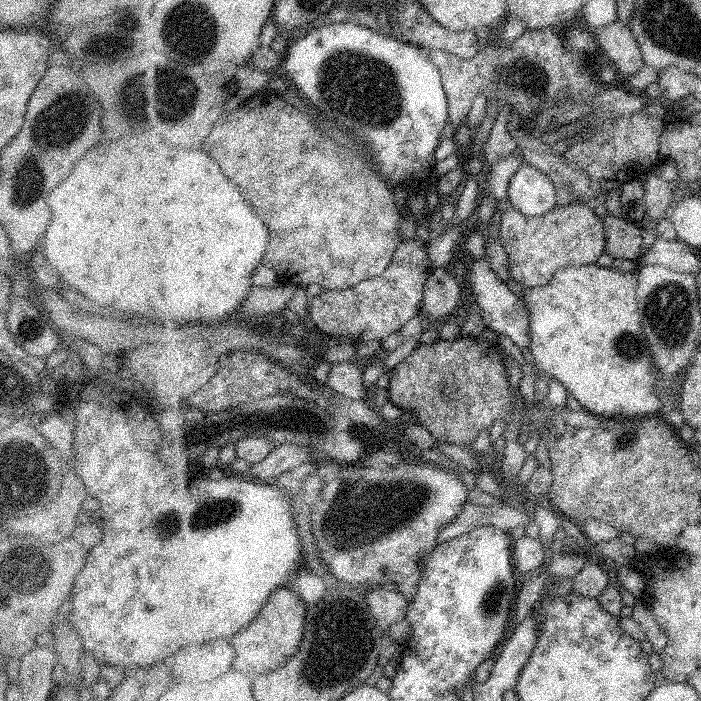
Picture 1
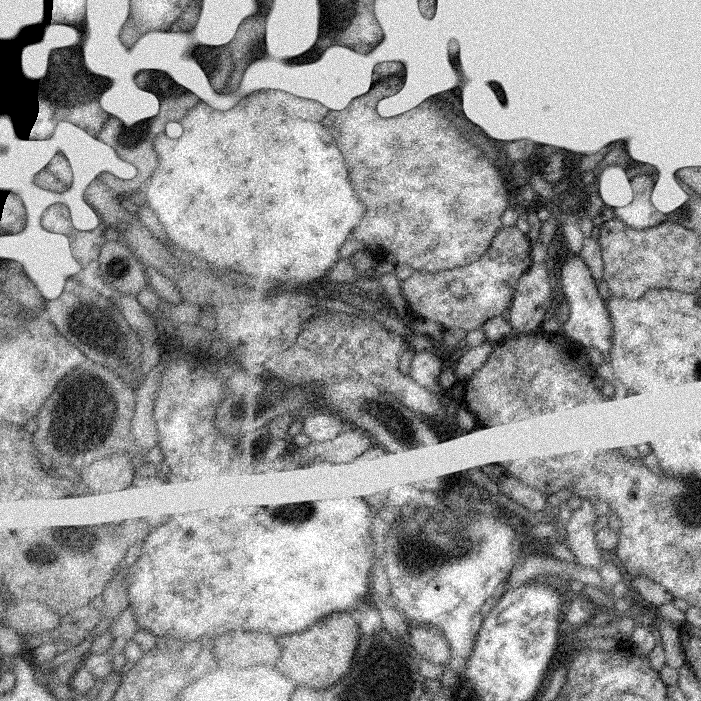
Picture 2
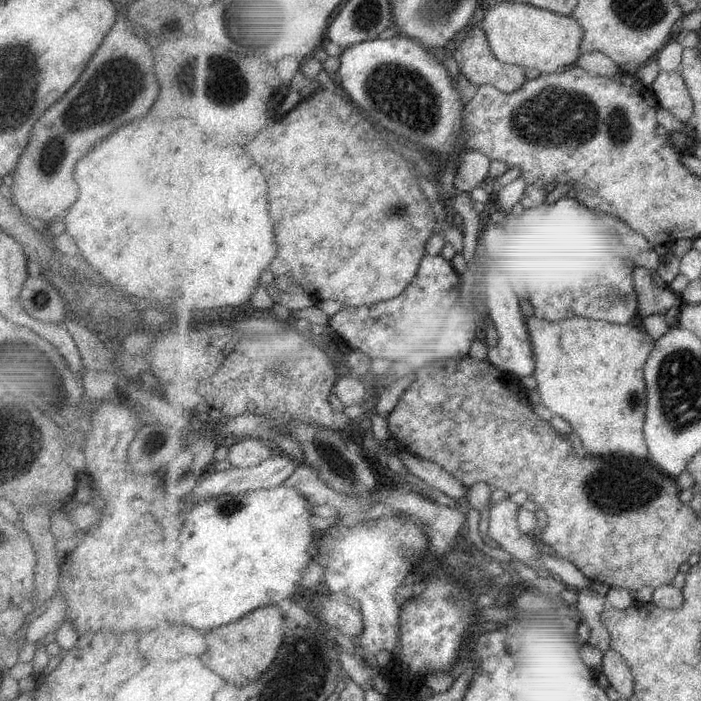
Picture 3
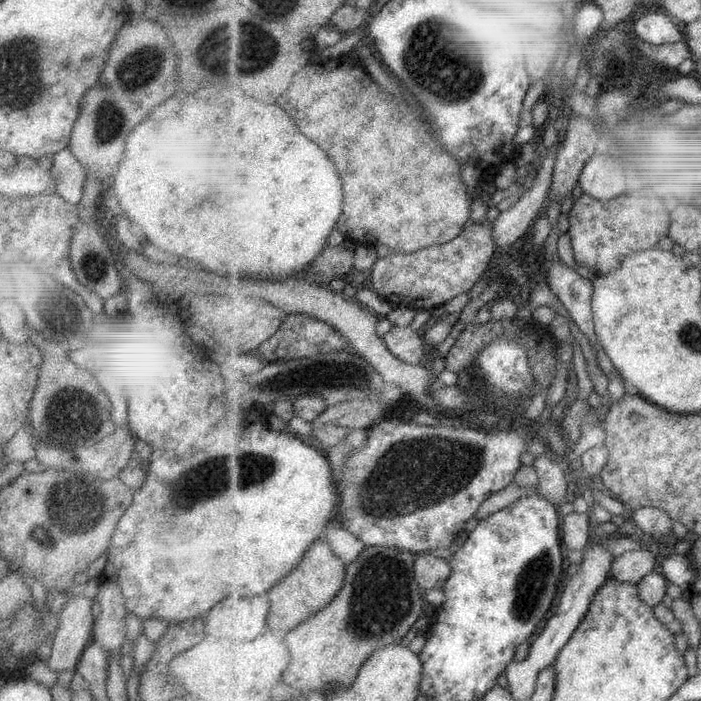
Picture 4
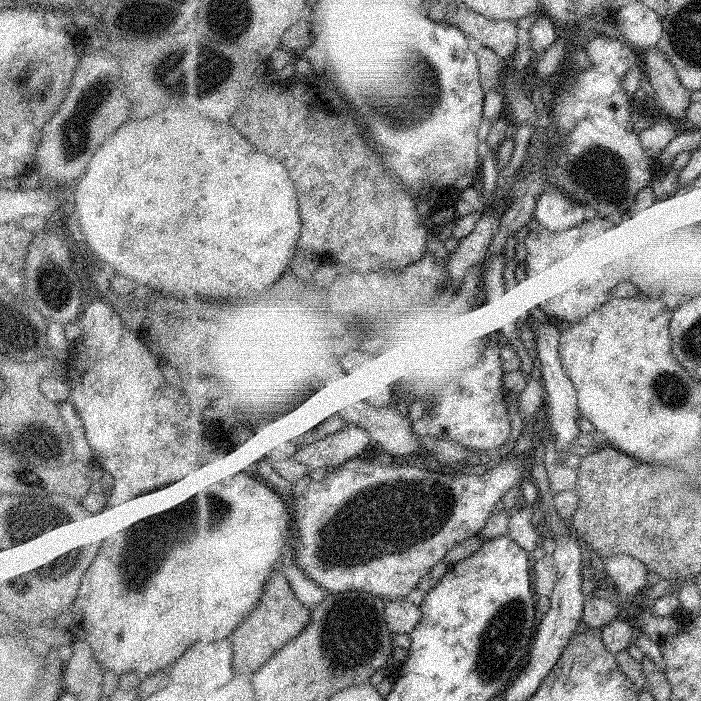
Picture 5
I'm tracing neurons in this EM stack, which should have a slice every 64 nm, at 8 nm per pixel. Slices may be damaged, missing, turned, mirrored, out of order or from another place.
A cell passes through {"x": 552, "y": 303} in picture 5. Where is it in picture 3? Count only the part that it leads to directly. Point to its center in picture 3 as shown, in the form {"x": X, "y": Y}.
{"x": 597, "y": 284}

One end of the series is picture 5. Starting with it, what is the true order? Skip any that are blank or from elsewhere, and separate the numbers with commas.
5, 4, 1, 2, 3

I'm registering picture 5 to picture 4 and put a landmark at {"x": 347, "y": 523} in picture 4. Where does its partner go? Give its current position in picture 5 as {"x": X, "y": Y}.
{"x": 317, "y": 568}

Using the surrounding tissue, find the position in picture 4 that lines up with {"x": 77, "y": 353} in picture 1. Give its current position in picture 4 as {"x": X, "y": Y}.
{"x": 139, "y": 298}

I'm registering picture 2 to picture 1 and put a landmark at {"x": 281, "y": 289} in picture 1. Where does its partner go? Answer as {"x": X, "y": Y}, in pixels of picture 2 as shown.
{"x": 375, "y": 262}

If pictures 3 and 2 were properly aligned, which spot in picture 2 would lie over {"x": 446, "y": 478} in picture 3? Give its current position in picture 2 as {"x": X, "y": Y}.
{"x": 525, "y": 491}

